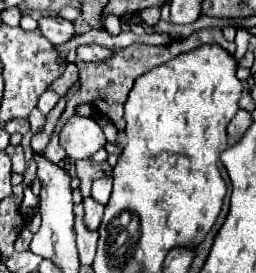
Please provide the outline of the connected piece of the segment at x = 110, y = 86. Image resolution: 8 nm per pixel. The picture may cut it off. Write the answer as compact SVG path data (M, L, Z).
M211 27L211 29L195 31L195 33L189 35L187 39L177 39L177 41L171 41L169 45L163 45L163 47L131 45L131 47L127 47L127 49L115 51L115 55L113 55L111 59L107 59L107 61L99 61L99 63L83 63L83 61L77 61L77 67L79 67L79 93L75 93L75 97L69 97L69 101L67 101L67 105L65 105L65 113L59 117L57 129L51 133L51 139L49 139L47 147L41 151L41 155L47 157L51 163L59 163L59 161L63 161L63 159L67 157L65 151L63 151L63 147L59 145L59 131L61 131L63 123L65 123L71 115L75 115L75 107L77 107L79 103L95 103L95 101L97 101L97 109L99 109L103 115L111 117L113 125L115 125L119 131L123 131L123 129L125 129L123 105L125 105L125 101L127 101L129 91L133 89L135 79L141 77L143 73L151 71L153 67L159 67L159 65L167 63L167 61L171 61L173 57L177 57L177 55L181 55L181 53L187 53L187 51L193 51L193 49L197 49L197 47L201 47L201 45L219 45L219 47L223 47L229 55L233 55L233 51L235 51L235 43L229 43L229 41L223 37L221 29Z

